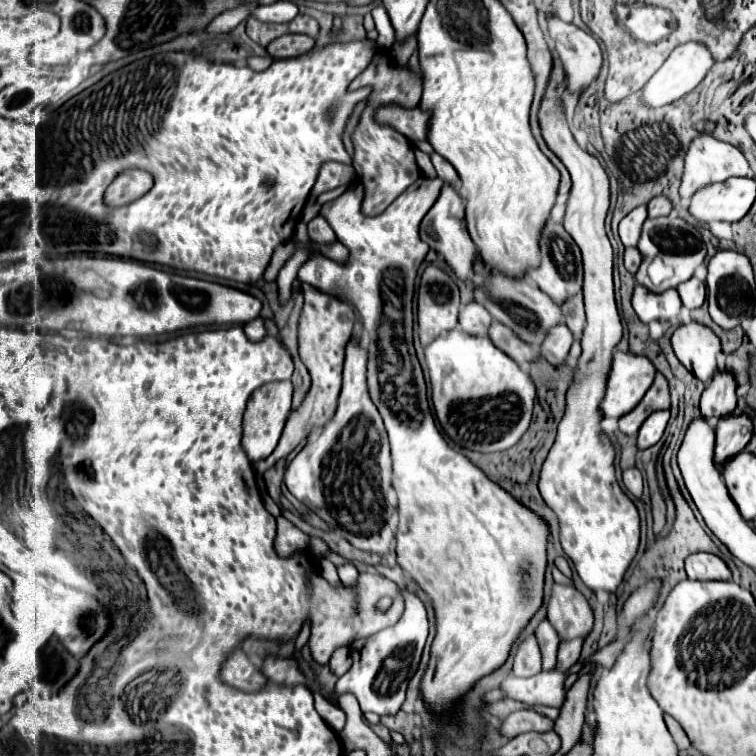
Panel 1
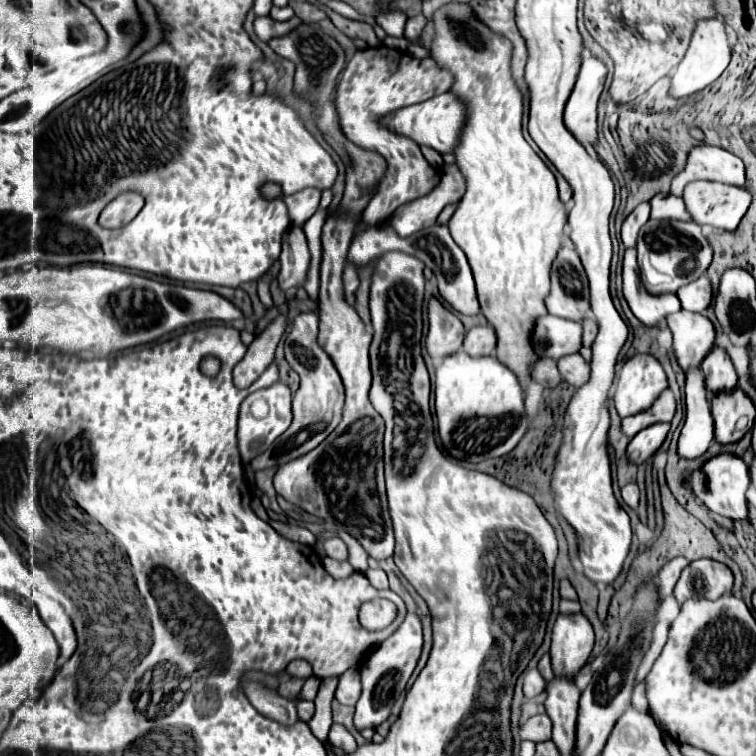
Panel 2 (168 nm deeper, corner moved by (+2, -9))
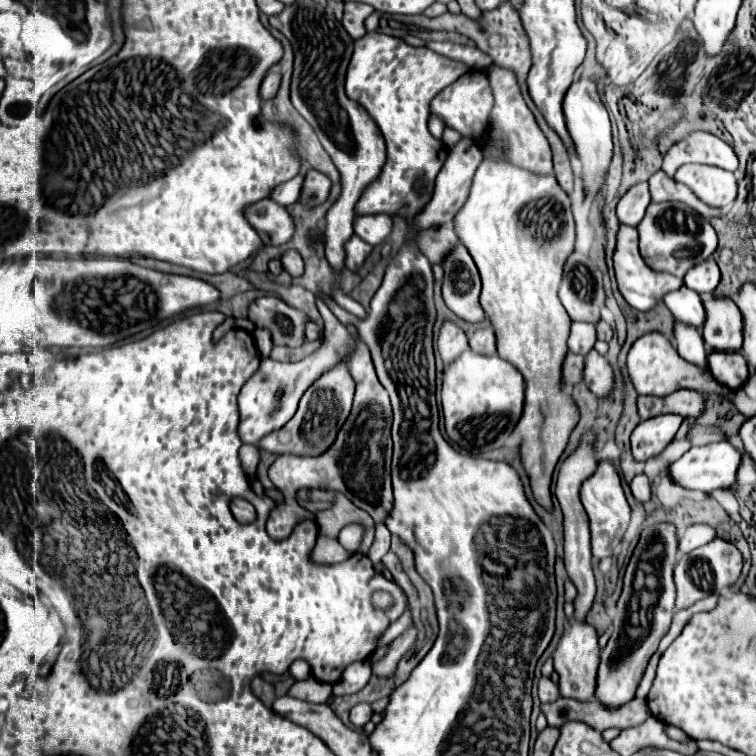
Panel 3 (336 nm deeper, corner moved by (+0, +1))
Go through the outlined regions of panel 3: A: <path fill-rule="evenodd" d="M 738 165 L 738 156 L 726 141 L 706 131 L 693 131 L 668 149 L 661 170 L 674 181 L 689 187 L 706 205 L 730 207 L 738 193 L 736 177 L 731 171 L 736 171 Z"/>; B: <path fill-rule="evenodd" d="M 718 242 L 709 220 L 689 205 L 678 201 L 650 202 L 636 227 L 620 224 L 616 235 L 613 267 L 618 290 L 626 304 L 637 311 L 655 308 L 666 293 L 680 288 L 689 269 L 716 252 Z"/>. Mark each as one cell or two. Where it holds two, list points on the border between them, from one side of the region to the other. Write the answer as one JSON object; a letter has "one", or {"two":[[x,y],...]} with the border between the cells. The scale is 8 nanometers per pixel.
{"A":{"two":[[730,171],[719,166],[704,163],[685,163],[675,171],[673,176]]},"B":{"two":[[635,227],[638,235],[638,251],[640,256],[657,271],[670,272],[682,279]]}}

